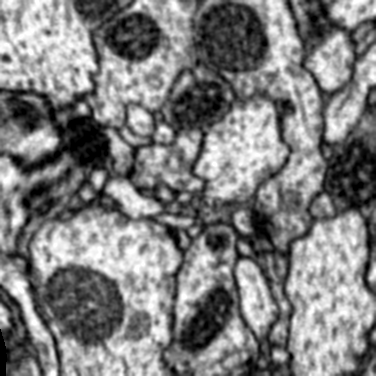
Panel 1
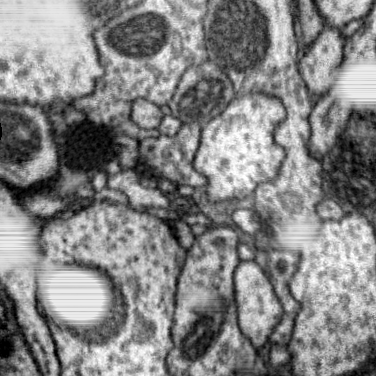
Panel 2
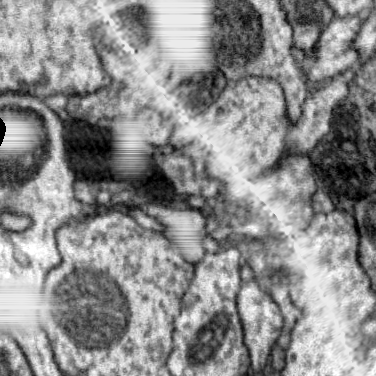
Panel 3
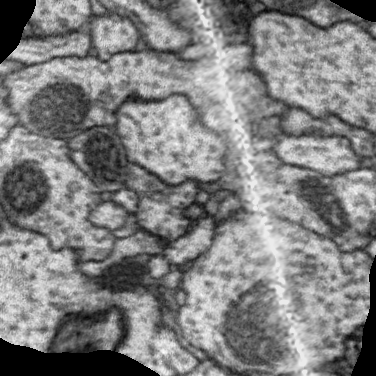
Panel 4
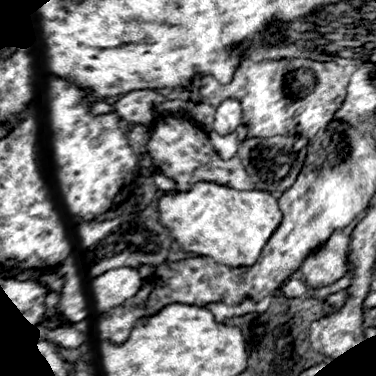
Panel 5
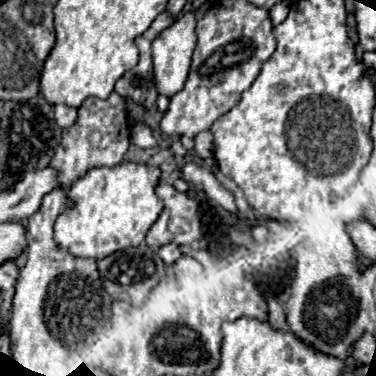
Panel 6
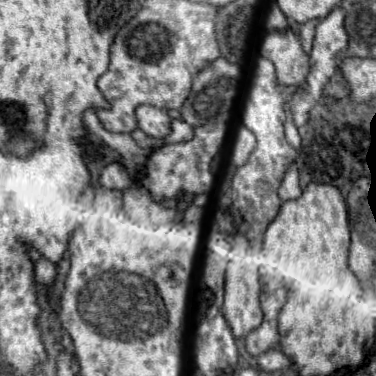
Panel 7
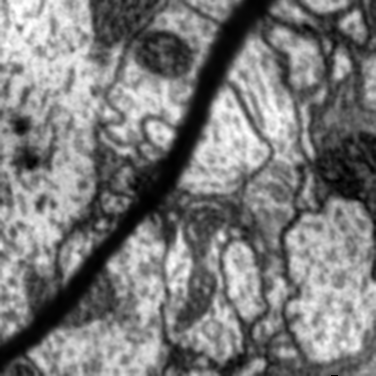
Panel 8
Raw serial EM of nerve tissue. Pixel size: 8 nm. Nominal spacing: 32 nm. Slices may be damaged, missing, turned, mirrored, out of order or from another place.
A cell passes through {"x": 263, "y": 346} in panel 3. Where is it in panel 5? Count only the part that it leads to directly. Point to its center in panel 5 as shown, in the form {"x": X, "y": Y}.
{"x": 110, "y": 291}

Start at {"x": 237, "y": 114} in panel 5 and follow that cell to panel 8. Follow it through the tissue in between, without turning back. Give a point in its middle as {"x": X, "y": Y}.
{"x": 163, "y": 137}

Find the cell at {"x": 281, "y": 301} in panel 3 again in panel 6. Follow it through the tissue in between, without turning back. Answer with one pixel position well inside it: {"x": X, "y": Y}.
{"x": 138, "y": 83}

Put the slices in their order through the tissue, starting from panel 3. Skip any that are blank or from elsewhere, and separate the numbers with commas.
3, 6, 2, 1, 4, 7, 8, 5

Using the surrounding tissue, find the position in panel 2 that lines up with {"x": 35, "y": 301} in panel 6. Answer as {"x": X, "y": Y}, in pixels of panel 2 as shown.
{"x": 274, "y": 23}

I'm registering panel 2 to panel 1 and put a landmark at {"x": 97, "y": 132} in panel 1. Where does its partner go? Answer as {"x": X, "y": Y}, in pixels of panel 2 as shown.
{"x": 98, "y": 134}

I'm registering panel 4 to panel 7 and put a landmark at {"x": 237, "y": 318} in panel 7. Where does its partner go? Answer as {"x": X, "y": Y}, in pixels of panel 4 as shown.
{"x": 337, "y": 160}

